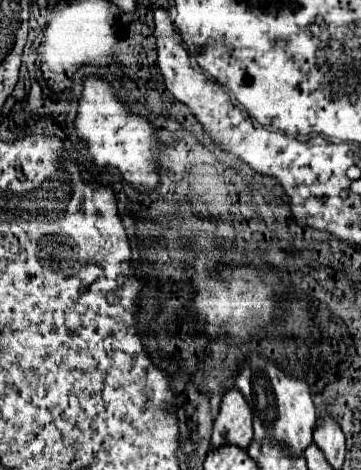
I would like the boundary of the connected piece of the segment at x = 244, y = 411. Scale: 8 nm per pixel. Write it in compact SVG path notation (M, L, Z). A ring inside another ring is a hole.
M231 388L225 392L221 400L219 414L213 424L211 448L219 448L223 444L247 448L251 440L253 440L253 426L249 404L237 388Z

